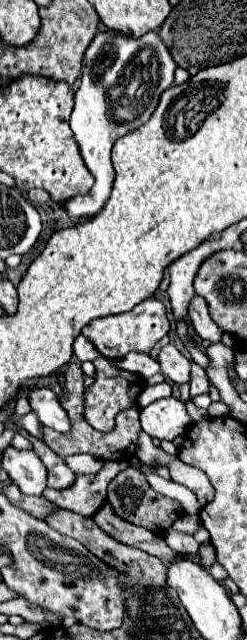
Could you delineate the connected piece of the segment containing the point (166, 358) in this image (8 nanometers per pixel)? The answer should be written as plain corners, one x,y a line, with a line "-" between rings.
168,344
158,352
158,362
162,374
176,386
190,382
190,360
174,344

